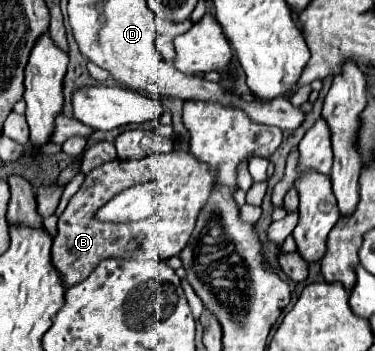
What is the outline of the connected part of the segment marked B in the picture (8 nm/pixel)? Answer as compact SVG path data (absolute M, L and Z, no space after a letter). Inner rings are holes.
M171 151L167 155L149 155L135 161L109 161L85 175L79 191L69 199L63 215L59 217L59 233L53 239L53 265L63 277L65 289L87 279L87 275L103 261L111 257L135 257L135 261L155 259L167 261L177 255L189 241L195 227L195 219L205 205L207 197L215 189L215 173L209 173L207 165L201 165L183 151ZM153 183L161 195L157 211L141 221L127 223L105 223L95 219L95 213L117 193L139 185Z

